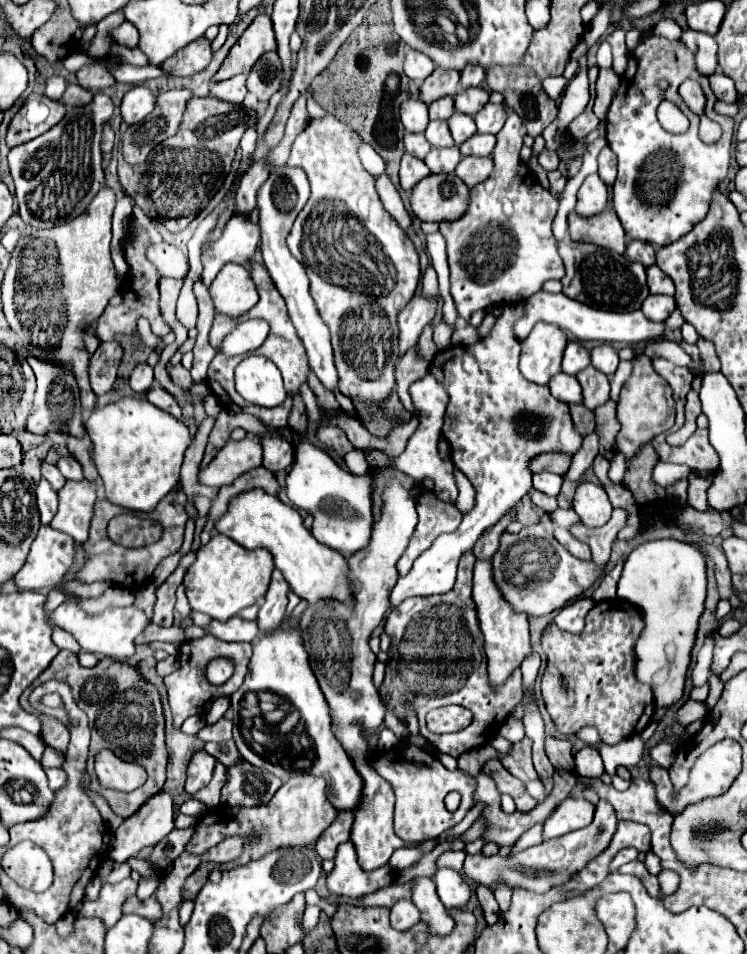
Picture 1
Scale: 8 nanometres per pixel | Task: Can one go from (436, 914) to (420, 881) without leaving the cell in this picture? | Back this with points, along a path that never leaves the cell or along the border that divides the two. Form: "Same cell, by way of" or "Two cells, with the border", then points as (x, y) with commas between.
Same cell, by way of (423, 898)

